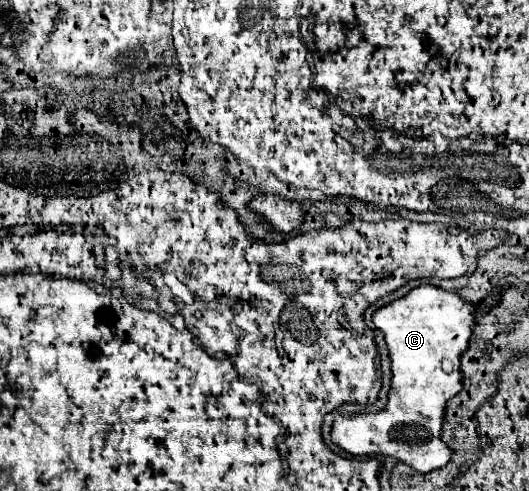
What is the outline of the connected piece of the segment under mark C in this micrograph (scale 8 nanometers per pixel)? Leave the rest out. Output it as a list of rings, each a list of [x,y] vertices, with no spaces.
[[[420,285],[408,295],[380,307],[372,315],[376,329],[384,333],[388,345],[388,357],[392,367],[392,383],[388,391],[388,403],[378,413],[366,415],[338,415],[332,425],[332,443],[352,455],[384,455],[408,463],[418,473],[430,473],[444,467],[450,461],[450,447],[440,441],[440,429],[444,421],[444,405],[462,389],[460,355],[468,347],[468,337],[474,325],[474,307],[460,299],[456,293],[444,291],[436,285]]]

